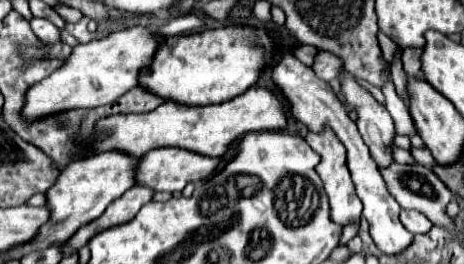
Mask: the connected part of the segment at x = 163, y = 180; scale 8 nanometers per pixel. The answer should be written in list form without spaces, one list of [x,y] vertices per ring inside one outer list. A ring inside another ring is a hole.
[[[156,148],[154,152],[148,152],[146,156],[142,156],[136,178],[138,178],[138,184],[146,184],[156,192],[182,192],[182,188],[188,182],[200,182],[200,180],[206,180],[210,174],[214,174],[218,164],[220,164],[220,158],[198,156],[198,152],[186,152],[182,148]]]

